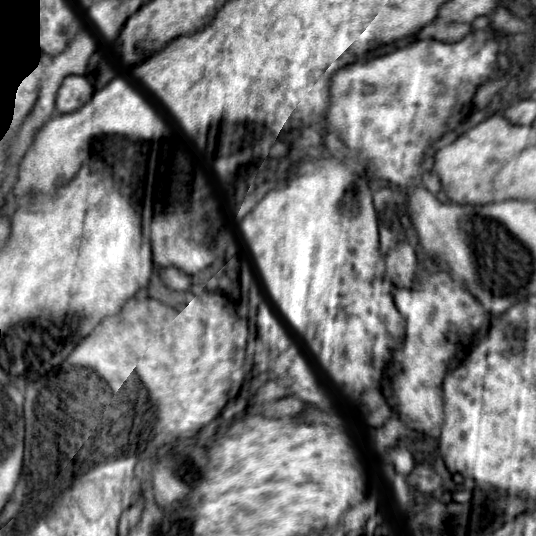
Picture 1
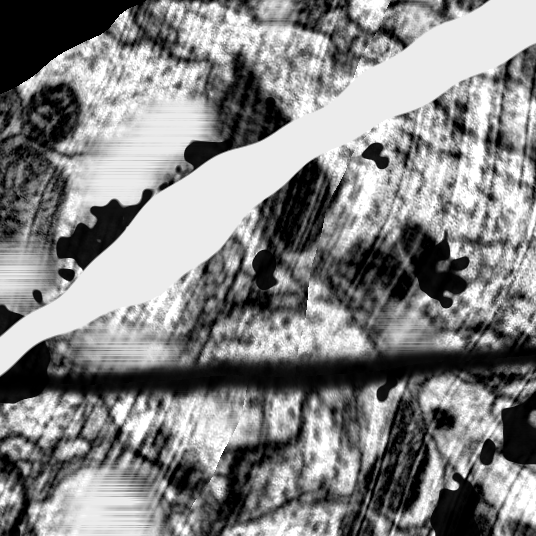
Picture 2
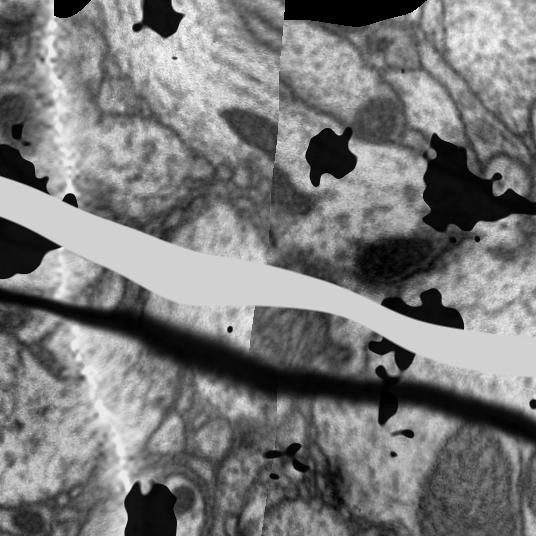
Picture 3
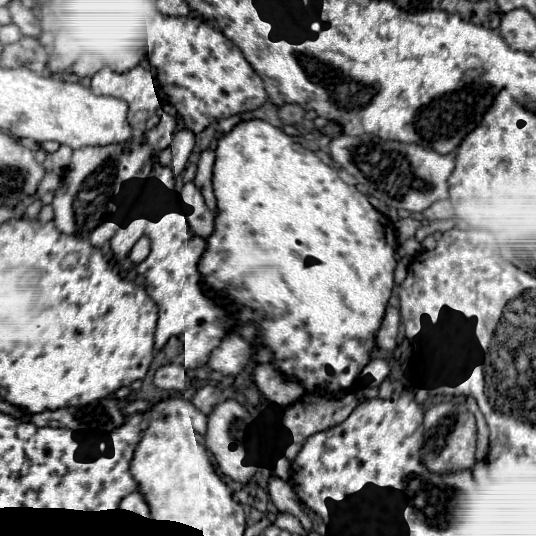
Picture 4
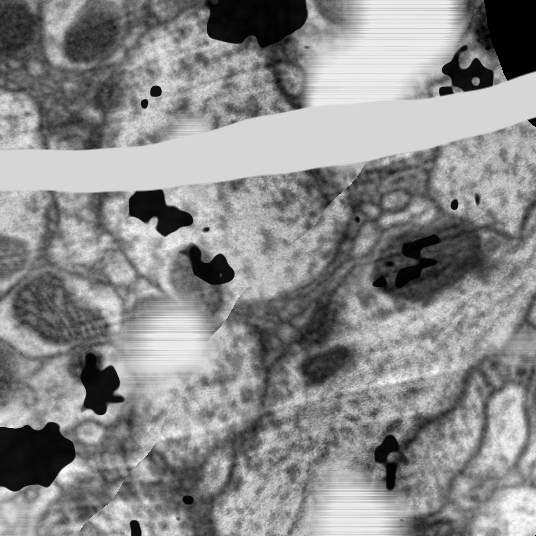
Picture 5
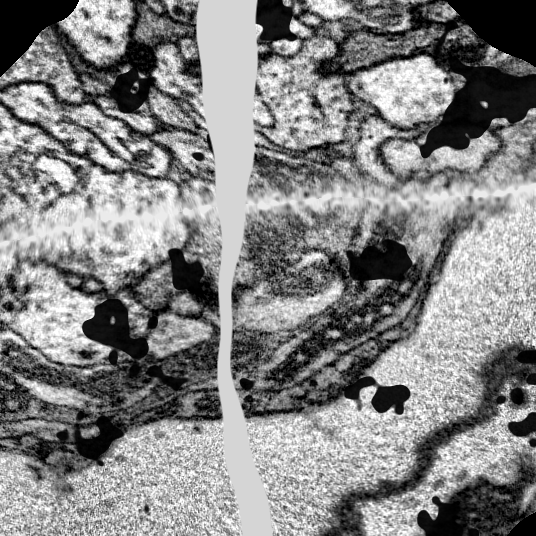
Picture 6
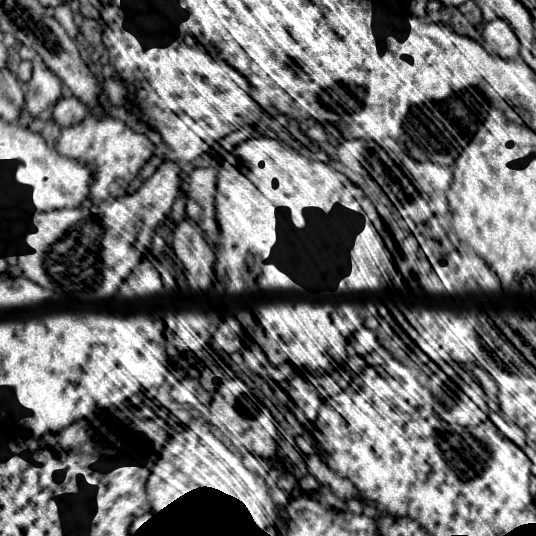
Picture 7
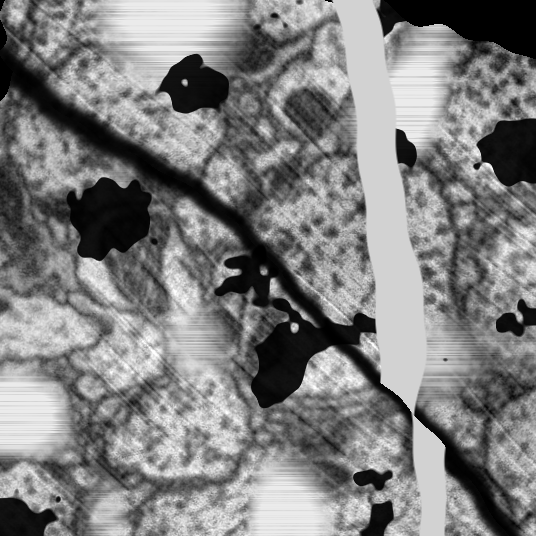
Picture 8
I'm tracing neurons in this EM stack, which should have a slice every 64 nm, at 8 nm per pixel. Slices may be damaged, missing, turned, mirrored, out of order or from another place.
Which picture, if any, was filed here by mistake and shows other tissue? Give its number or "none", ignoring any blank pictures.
6

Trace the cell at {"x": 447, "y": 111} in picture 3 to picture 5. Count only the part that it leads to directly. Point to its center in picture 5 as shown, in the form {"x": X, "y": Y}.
{"x": 505, "y": 431}

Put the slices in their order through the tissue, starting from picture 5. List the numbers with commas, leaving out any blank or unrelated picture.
5, 2, 8, 1, 7, 4, 3

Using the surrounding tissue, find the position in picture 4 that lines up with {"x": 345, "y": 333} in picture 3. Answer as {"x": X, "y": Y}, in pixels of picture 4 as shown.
{"x": 427, "y": 170}

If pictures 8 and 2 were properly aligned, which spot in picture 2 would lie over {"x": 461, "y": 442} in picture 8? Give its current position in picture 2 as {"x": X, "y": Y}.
{"x": 261, "y": 215}

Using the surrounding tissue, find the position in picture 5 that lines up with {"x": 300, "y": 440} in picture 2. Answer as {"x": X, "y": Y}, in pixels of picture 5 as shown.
{"x": 99, "y": 223}

